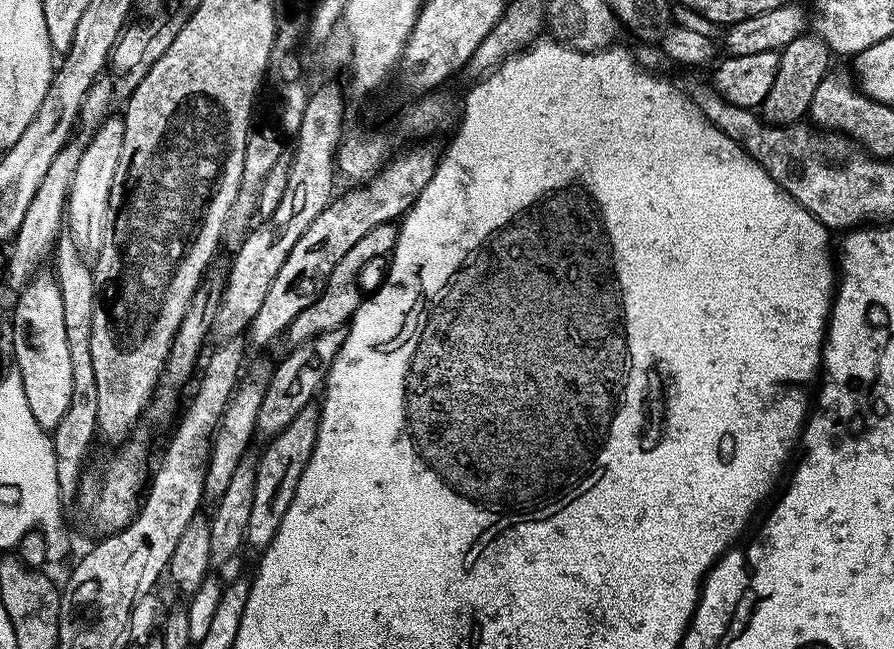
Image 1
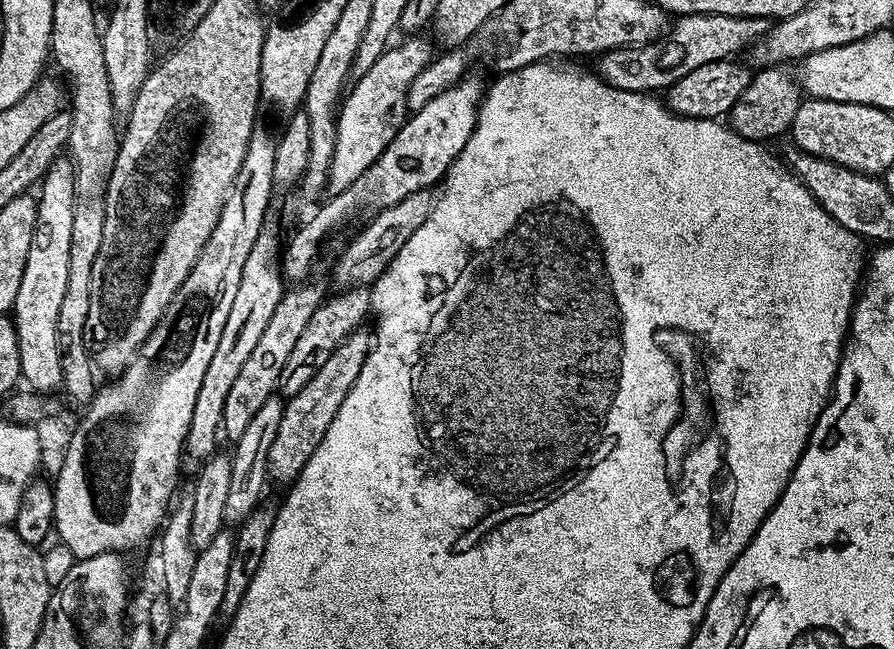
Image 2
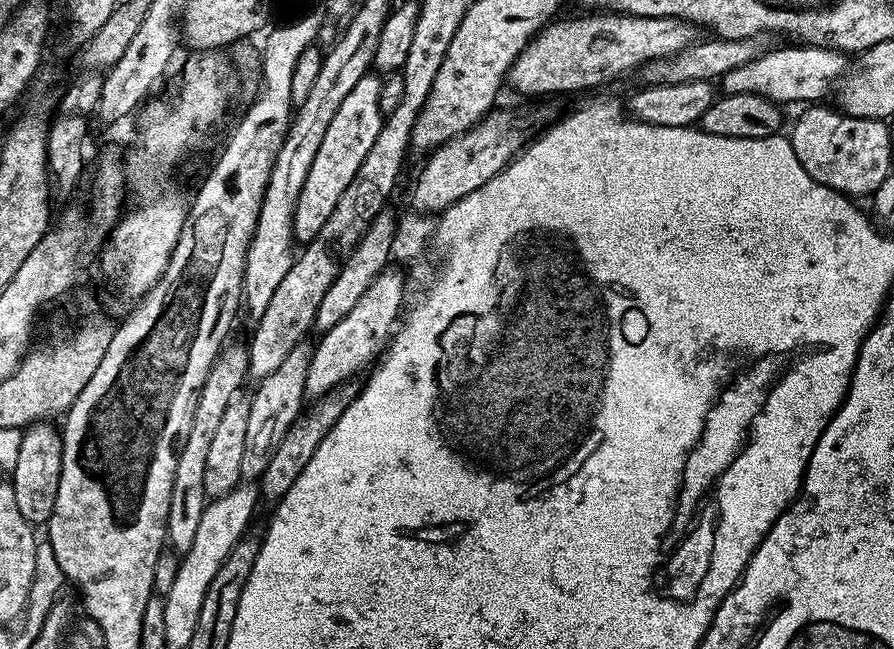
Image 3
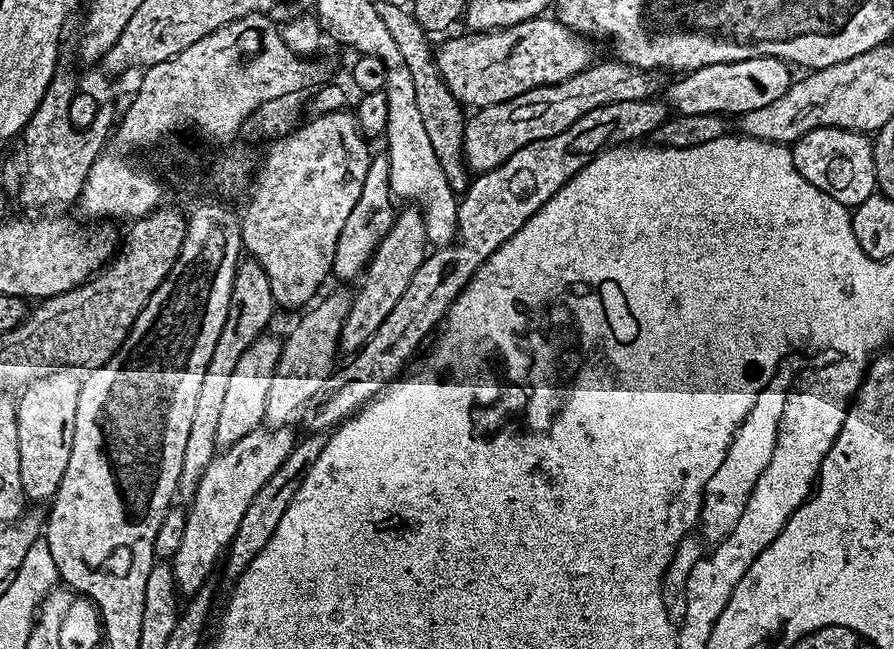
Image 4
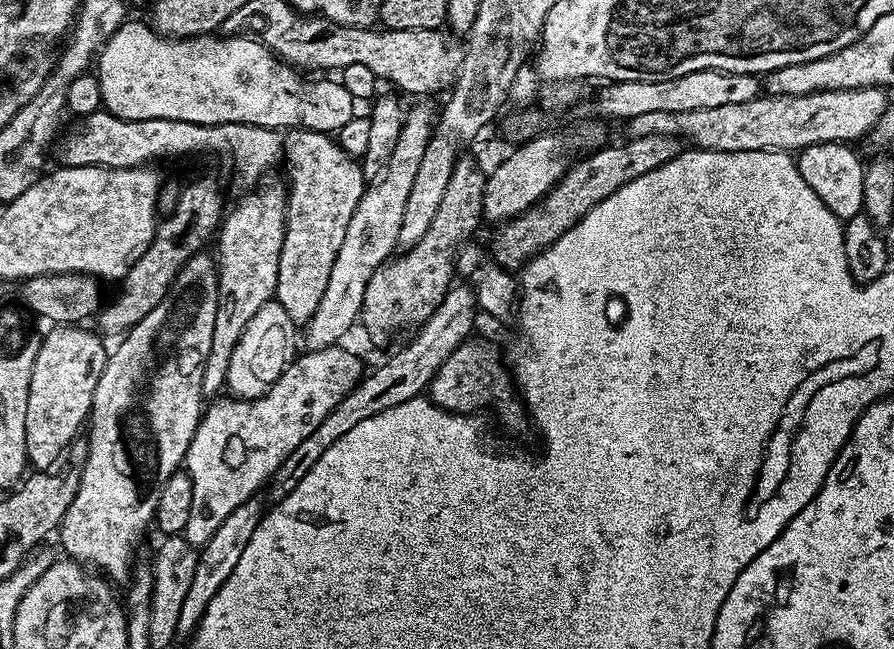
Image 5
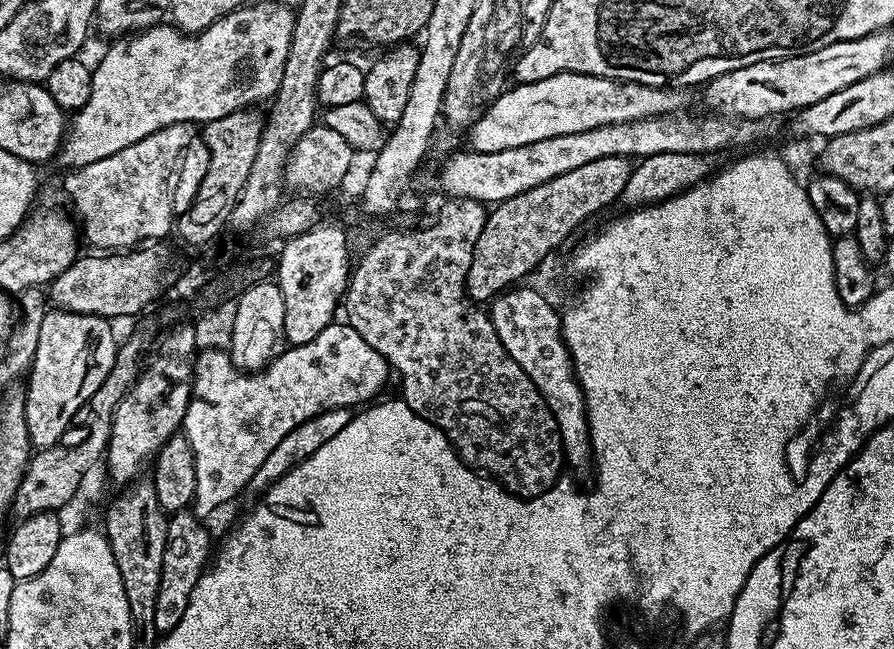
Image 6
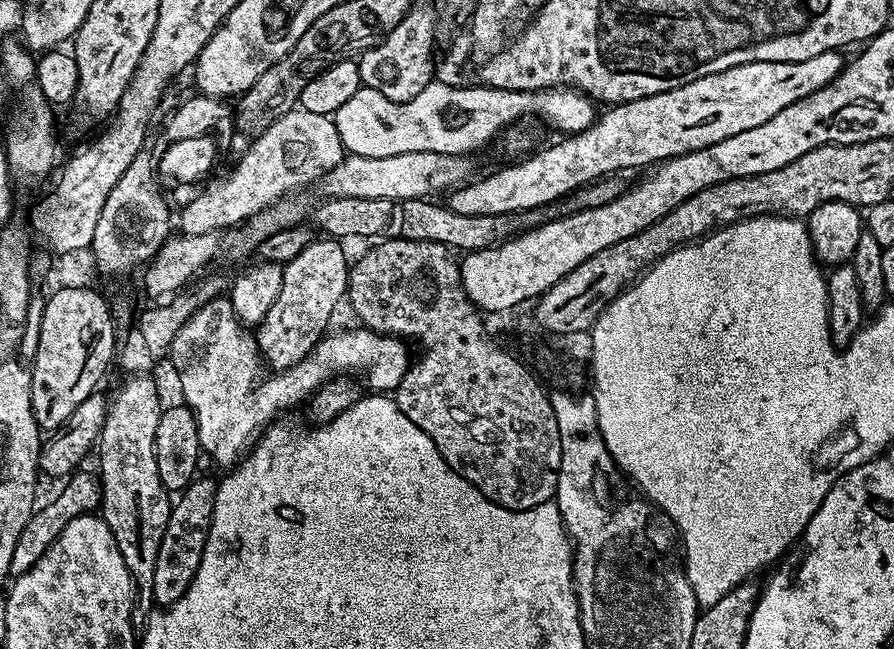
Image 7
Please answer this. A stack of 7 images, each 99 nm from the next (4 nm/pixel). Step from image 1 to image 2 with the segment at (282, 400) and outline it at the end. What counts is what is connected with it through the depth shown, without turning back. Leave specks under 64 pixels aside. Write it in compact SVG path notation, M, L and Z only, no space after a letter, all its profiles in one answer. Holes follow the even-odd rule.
M367 287L346 288L335 294L337 296L333 300L332 297L325 299L324 303L318 306L318 310L314 310L310 322L306 322L306 326L302 330L302 338L298 338L294 351L290 353L290 359L287 360L286 366L282 366L278 385L281 397L287 398L298 394L298 390L302 390L306 386L306 382L310 382L310 378L314 378L314 374L318 374L318 370L322 370L322 366L326 366L330 354L334 354L334 350L338 350L340 343L357 331L363 325L360 323L370 316L372 293Z

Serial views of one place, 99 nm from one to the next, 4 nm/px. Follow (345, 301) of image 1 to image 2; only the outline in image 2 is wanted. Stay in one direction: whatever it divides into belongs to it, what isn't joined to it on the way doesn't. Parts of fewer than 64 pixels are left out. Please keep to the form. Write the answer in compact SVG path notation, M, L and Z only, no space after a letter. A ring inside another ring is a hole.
M431 191L410 194L410 198L402 198L394 206L384 208L377 212L375 216L367 221L368 224L348 245L344 248L344 253L336 260L336 269L332 276L336 279L336 288L343 290L346 288L358 288L361 286L371 286L375 284L378 277L388 269L388 263L406 246L410 234L426 222L434 203L434 196Z

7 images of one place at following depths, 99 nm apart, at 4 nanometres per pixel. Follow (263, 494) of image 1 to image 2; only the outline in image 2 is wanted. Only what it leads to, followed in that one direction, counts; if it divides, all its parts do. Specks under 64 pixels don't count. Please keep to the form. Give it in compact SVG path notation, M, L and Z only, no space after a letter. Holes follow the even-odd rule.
M357 330L340 343L338 350L330 354L330 359L310 382L298 394L287 397L282 414L282 423L278 426L278 434L274 434L274 443L270 445L268 455L268 480L271 483L290 486L302 474L306 462L322 446L322 438L326 438L326 430L330 430L330 422L334 422L334 414L346 402L346 394L358 382L358 374L362 374L362 366L370 351L370 336L364 330Z

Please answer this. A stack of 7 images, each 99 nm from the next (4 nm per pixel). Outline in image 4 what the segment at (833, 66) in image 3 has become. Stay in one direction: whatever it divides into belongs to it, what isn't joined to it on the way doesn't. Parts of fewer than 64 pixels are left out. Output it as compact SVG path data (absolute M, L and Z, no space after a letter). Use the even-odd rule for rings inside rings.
M769 56L746 58L742 62L718 62L685 71L681 80L669 86L666 100L679 115L743 114L770 106L770 102L782 98L794 82L794 76L788 71L785 61Z

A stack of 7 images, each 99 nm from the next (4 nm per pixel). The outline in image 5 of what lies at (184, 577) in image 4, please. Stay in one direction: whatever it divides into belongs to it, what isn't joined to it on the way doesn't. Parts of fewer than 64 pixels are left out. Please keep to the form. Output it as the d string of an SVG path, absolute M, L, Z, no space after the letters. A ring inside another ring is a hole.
M344 347L301 351L278 378L278 382L266 390L266 394L253 400L216 400L203 409L186 457L186 471L193 480L193 497L190 518L186 521L182 535L189 542L197 546L210 542L210 538L214 538L214 530L218 530L218 526L222 526L222 522L226 522L226 518L230 518L230 514L242 506L242 502L257 495L263 484L265 487L266 481L276 473L276 467L295 450L298 442L310 438L310 434L322 426L322 418L330 415L334 406L338 406L338 402L342 402L342 398L346 398L346 394L350 394L350 390L360 383L366 367L350 349Z

